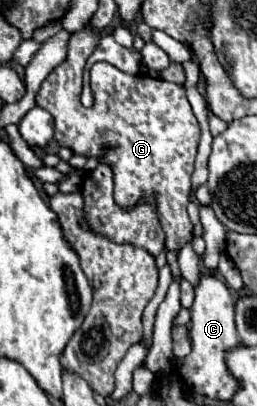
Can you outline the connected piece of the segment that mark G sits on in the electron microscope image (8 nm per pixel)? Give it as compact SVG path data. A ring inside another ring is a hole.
M85 25L81 31L71 35L67 61L47 77L41 91L37 93L37 105L53 115L53 139L61 147L65 145L73 155L83 155L87 159L99 157L101 163L111 165L115 181L115 203L121 209L131 209L139 203L155 205L159 225L165 233L167 265L171 267L173 283L169 285L167 297L157 309L153 347L145 359L145 367L153 375L163 377L177 365L171 341L173 319L181 309L181 271L177 265L177 255L193 239L193 226L187 215L187 205L201 129L191 111L185 89L181 85L159 81L147 75L125 75L125 85L93 85L95 105L85 109L79 101L83 87L83 69L99 39L101 33L95 33L91 25Z

